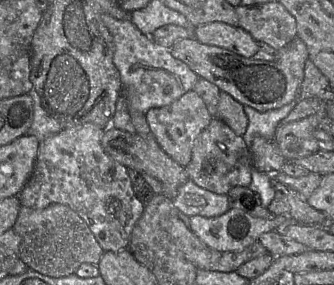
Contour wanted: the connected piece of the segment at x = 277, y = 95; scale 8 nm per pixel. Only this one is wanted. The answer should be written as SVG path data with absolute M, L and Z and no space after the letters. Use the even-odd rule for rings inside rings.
M195 37L175 42L170 53L184 62L199 78L206 79L242 105L259 112L283 107L298 98L308 60L307 47L298 37L278 50L274 62L246 58L221 47L203 44Z

